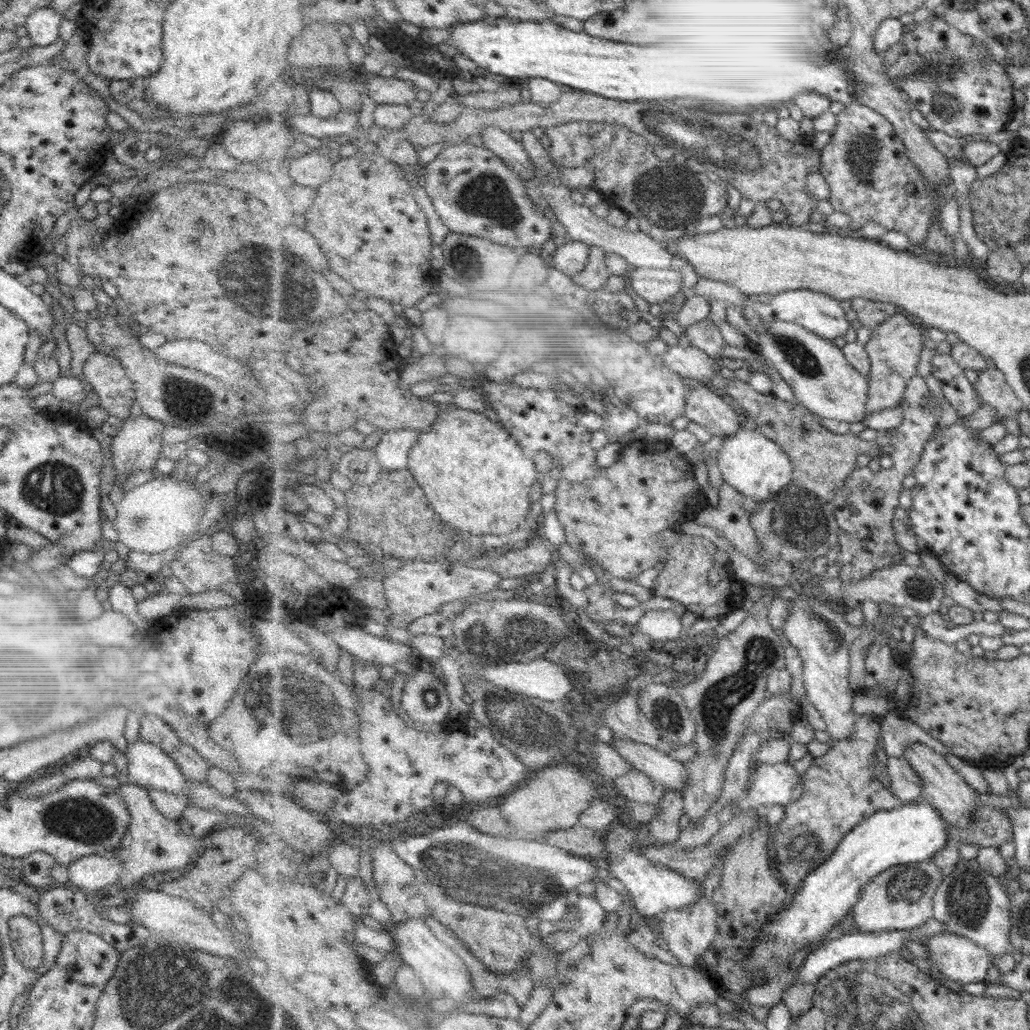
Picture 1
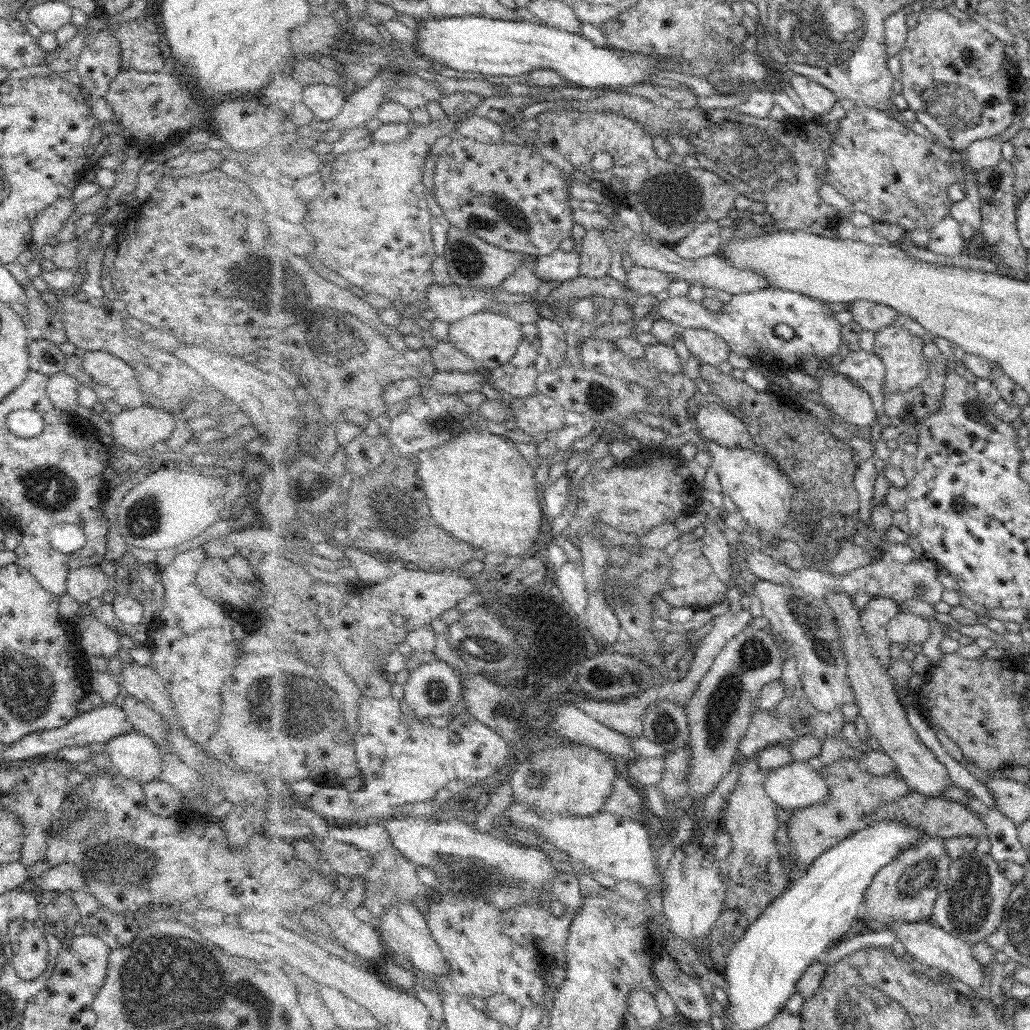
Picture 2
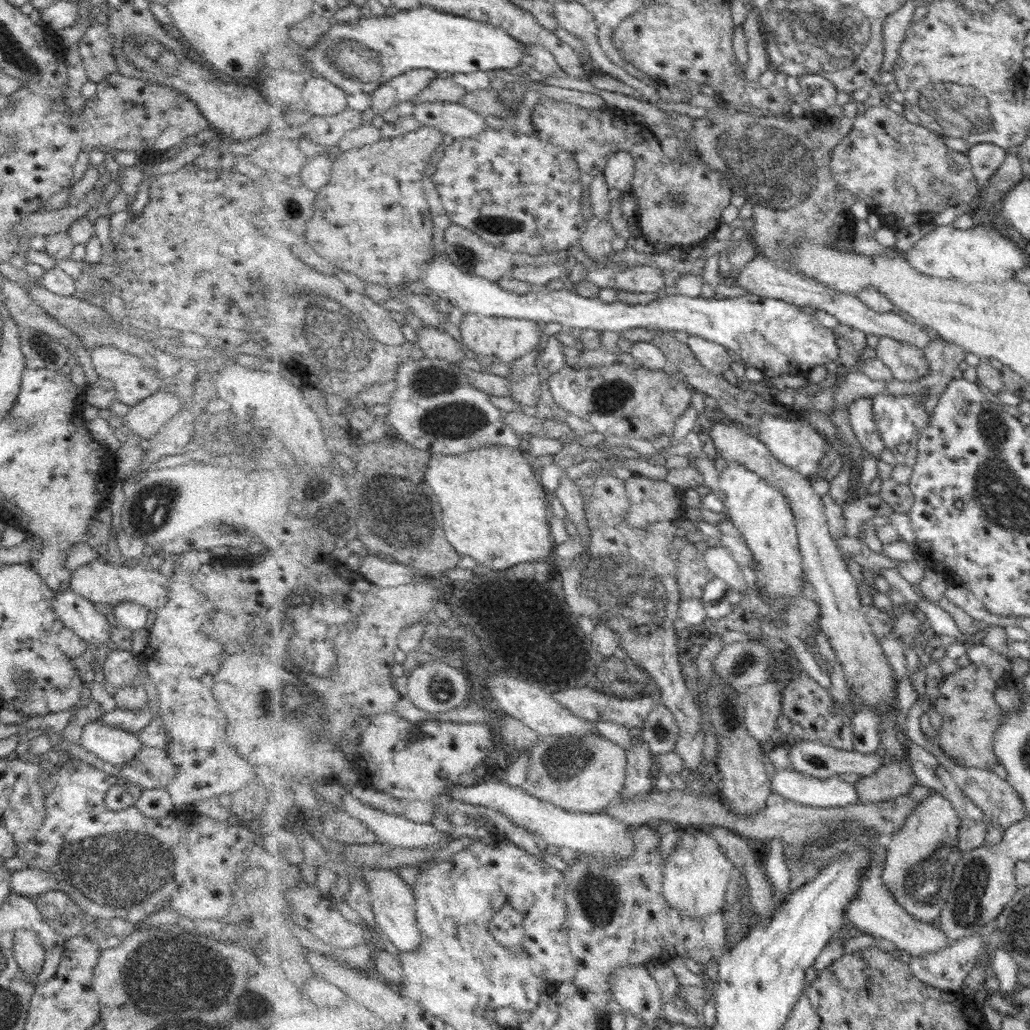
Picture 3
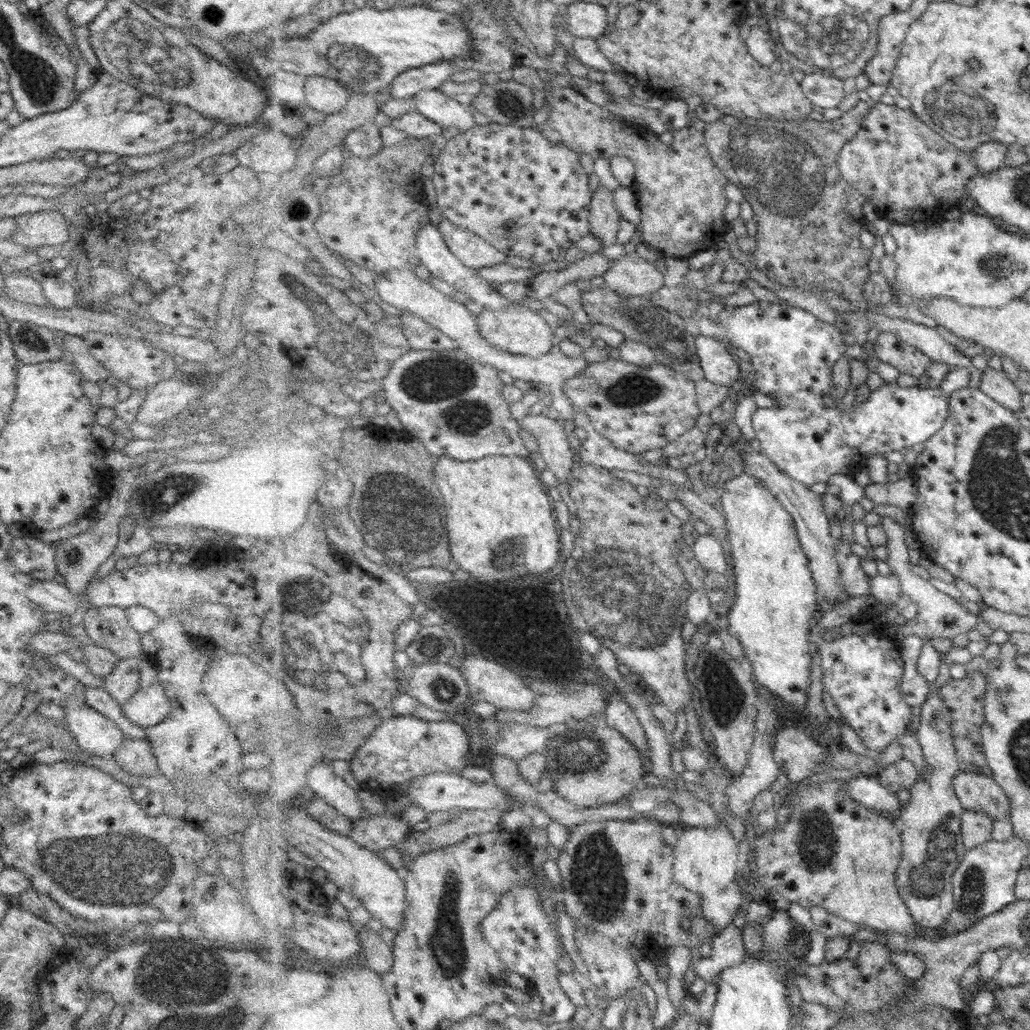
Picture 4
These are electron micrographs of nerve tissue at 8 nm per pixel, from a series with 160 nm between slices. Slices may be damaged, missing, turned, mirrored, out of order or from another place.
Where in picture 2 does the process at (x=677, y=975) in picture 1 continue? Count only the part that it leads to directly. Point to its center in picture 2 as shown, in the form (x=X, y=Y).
(x=614, y=943)

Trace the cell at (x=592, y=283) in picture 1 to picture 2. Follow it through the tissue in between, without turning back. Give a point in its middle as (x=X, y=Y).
(x=598, y=257)

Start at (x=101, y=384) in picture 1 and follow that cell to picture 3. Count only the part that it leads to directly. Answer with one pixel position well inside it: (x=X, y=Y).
(x=134, y=381)

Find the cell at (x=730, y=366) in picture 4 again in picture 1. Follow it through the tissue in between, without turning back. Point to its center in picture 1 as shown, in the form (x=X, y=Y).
(x=705, y=335)

